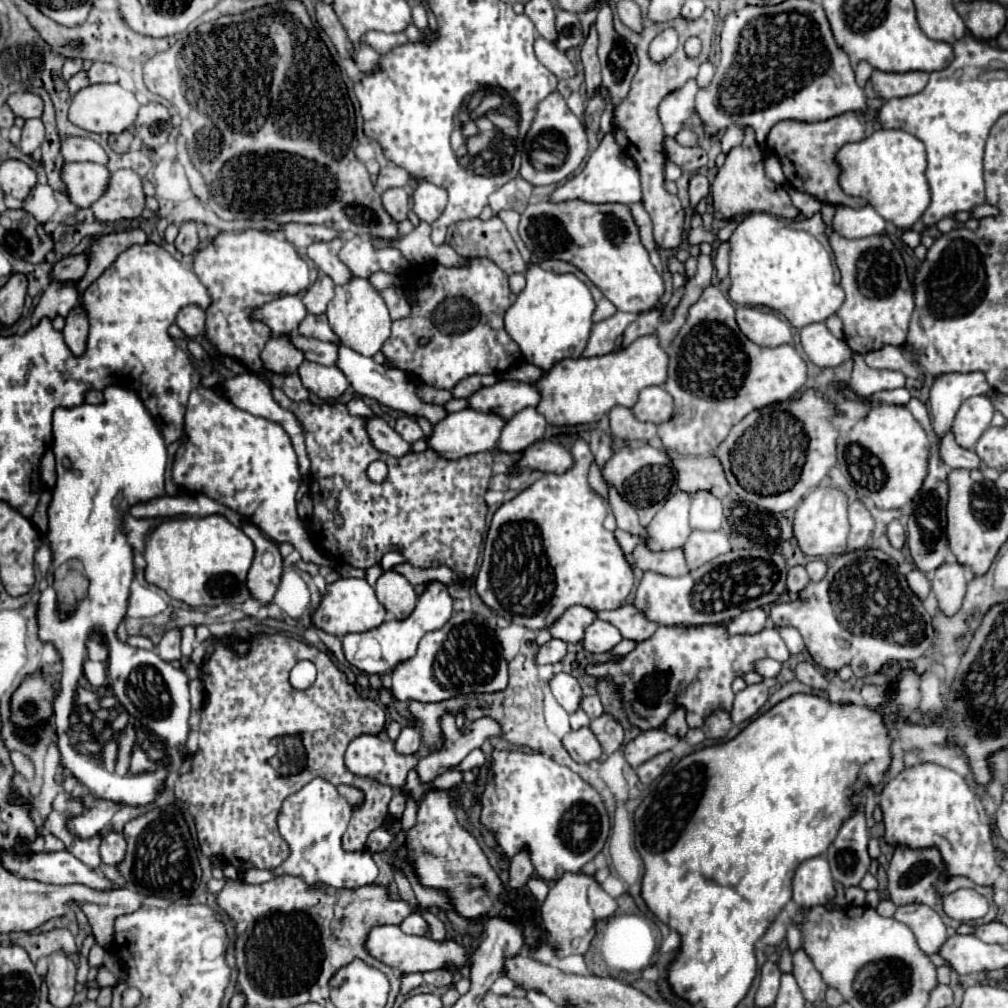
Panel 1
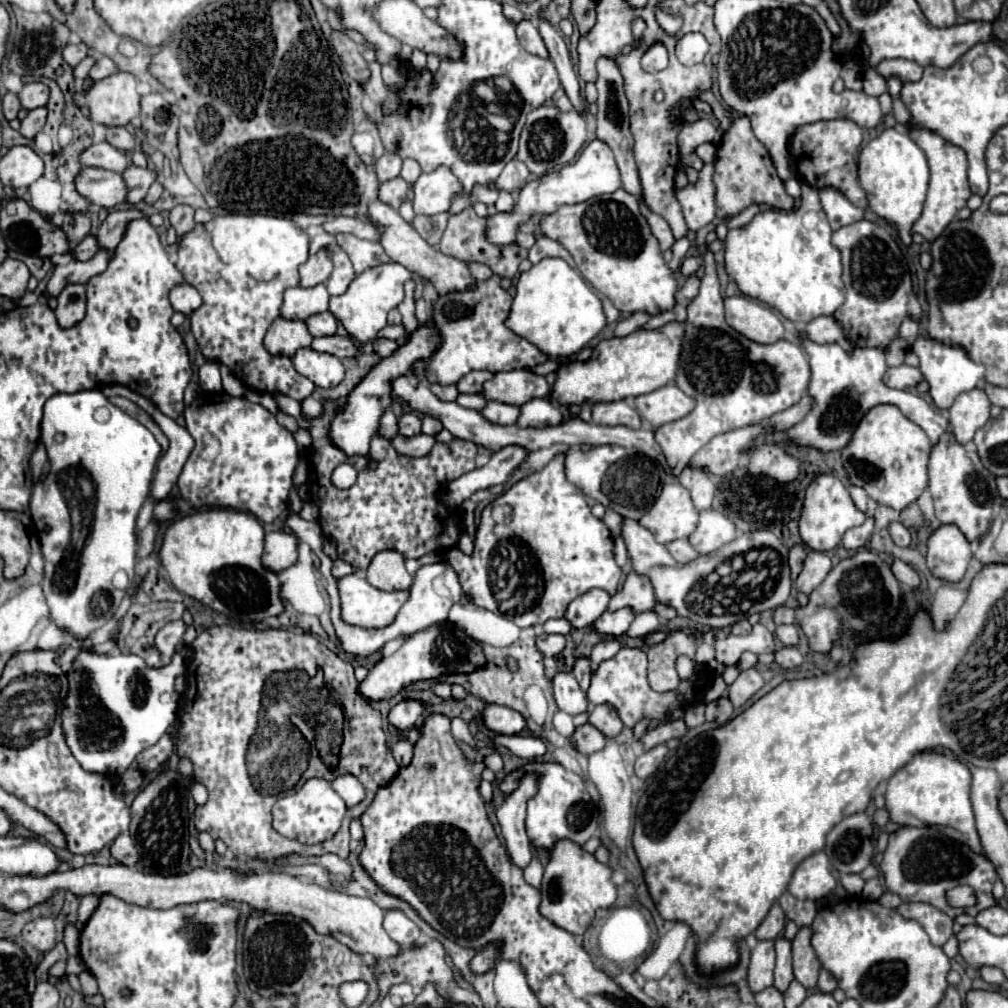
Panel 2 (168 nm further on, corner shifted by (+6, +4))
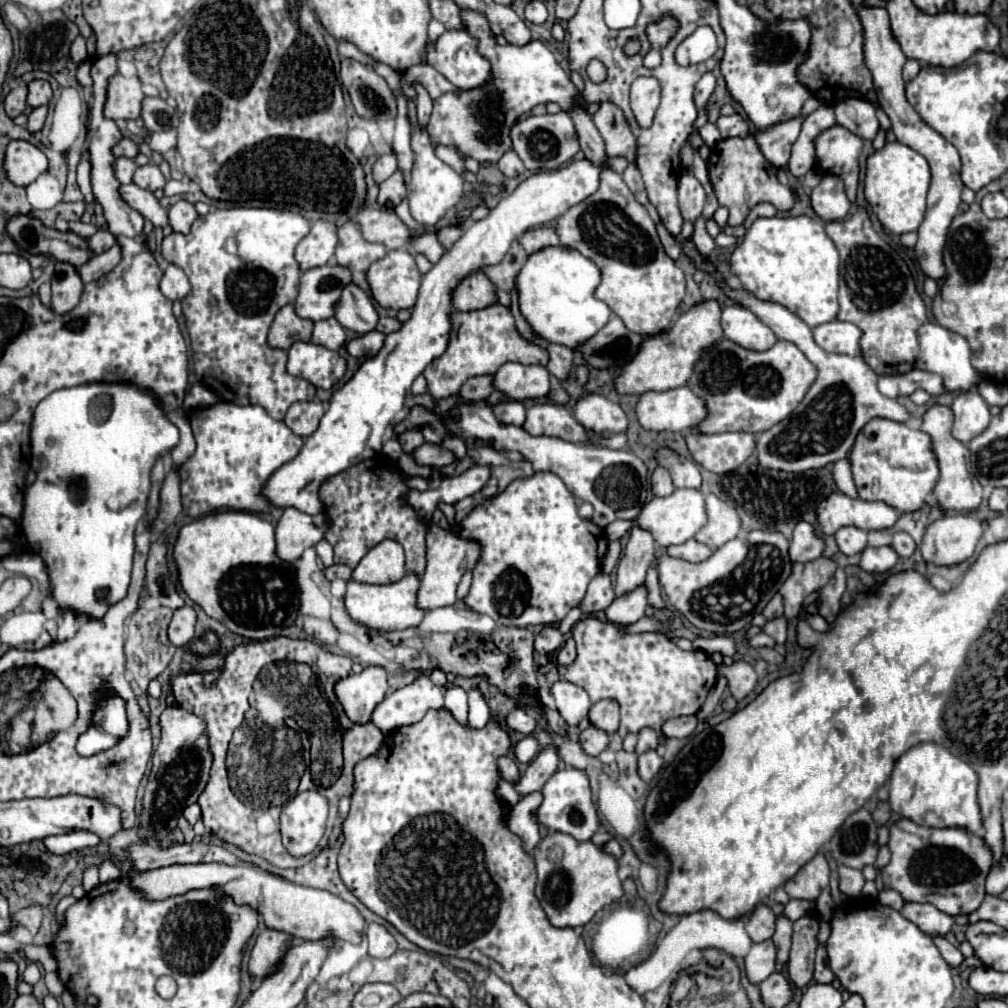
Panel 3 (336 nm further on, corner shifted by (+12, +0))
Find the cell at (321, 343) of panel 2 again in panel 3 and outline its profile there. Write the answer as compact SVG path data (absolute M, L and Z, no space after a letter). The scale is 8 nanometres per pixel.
M371 331L367 335L361 335L353 341L347 343L347 351L353 355L353 357L373 357L381 351L385 343L385 333L379 333L379 331Z

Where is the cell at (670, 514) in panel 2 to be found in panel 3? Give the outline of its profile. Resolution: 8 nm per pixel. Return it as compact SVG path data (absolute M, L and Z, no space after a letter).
M675 489L667 497L655 497L655 499L651 499L635 521L613 521L611 525L605 527L605 535L607 535L609 541L619 541L625 535L625 531L629 531L633 525L639 525L641 529L651 531L651 535L653 535L653 539L655 539L657 545L669 547L669 545L677 545L677 543L689 541L691 537L695 537L695 533L705 523L707 523L705 495L699 489Z

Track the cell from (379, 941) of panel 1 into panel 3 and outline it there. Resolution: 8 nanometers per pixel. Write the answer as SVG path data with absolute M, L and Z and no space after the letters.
M219 863L171 865L165 869L153 869L153 871L143 871L133 875L133 885L137 885L137 889L141 889L149 899L165 899L165 897L187 893L191 889L221 885L221 889L225 889L225 893L229 893L229 897L233 897L239 905L253 905L253 909L261 913L269 929L287 931L299 939L317 941L321 937L333 935L335 939L343 939L357 945L361 943L365 933L365 921L351 903L327 891L295 885L291 881L273 877L269 873L261 873L247 865L233 865L233 867L219 865Z

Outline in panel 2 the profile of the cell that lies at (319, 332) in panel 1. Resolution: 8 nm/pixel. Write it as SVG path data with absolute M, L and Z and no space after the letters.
M323 311L323 313L315 313L311 315L309 319L305 319L307 323L307 329L313 337L323 337L323 335L335 335L335 329L337 329L337 321L335 317L329 313L329 311Z

